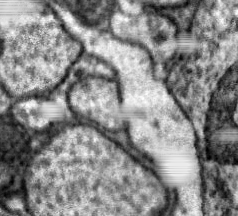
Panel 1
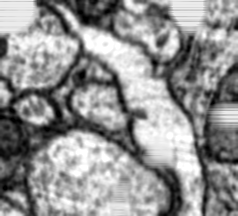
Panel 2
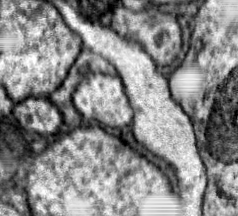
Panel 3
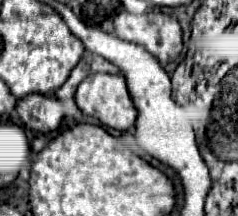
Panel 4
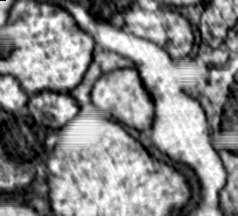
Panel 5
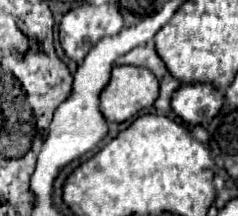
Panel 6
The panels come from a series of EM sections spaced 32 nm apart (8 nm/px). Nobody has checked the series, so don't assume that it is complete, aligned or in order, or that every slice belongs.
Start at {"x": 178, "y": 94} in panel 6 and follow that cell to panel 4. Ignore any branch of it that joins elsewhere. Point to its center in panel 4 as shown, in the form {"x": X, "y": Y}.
{"x": 45, "y": 113}

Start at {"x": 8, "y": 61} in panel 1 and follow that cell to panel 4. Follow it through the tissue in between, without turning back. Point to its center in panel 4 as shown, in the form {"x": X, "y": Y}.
{"x": 29, "y": 46}

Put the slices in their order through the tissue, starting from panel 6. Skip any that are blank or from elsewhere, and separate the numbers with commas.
6, 5, 4, 3, 2, 1

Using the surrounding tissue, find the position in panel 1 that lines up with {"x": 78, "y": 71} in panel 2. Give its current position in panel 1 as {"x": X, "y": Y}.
{"x": 80, "y": 67}

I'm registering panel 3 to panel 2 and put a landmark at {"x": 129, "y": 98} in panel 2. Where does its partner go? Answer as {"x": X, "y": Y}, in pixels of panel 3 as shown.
{"x": 130, "y": 95}

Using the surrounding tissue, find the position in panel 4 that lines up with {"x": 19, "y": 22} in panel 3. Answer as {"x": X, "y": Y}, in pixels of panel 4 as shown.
{"x": 21, "y": 27}

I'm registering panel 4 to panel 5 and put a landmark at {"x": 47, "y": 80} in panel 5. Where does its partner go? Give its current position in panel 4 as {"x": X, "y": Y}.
{"x": 35, "y": 82}

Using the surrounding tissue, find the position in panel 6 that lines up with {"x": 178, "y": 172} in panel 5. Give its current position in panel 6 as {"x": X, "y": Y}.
{"x": 77, "y": 170}

